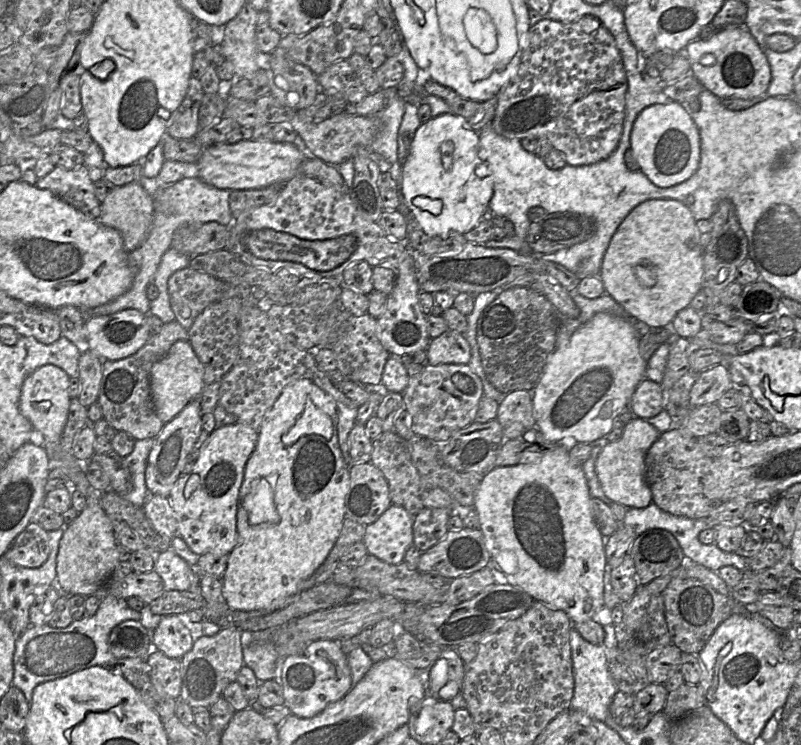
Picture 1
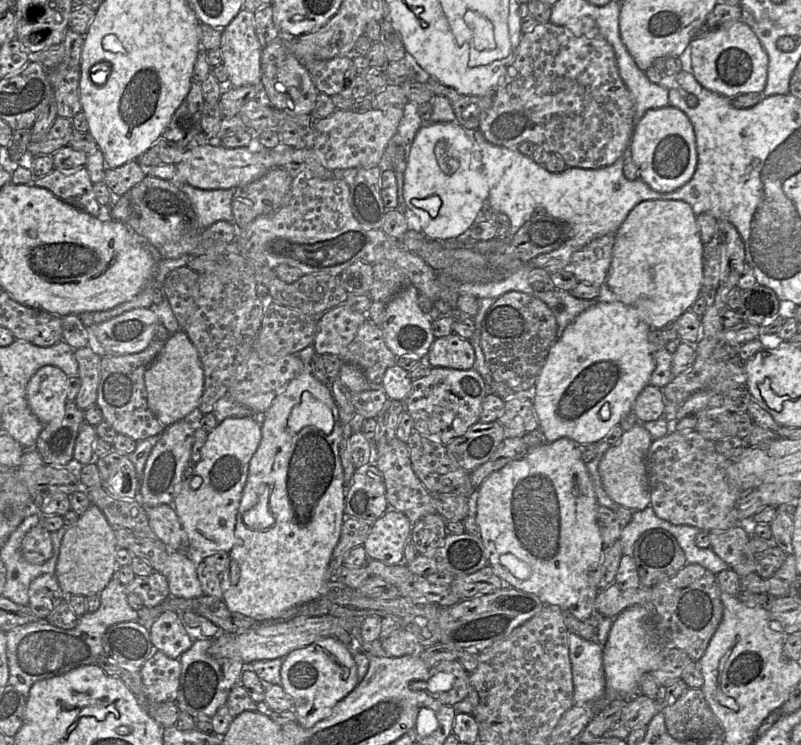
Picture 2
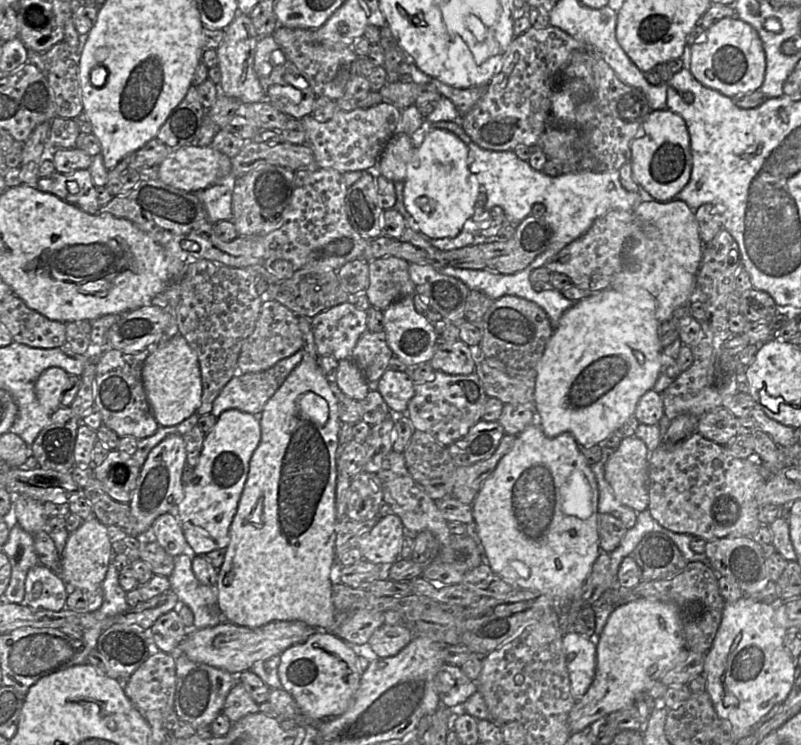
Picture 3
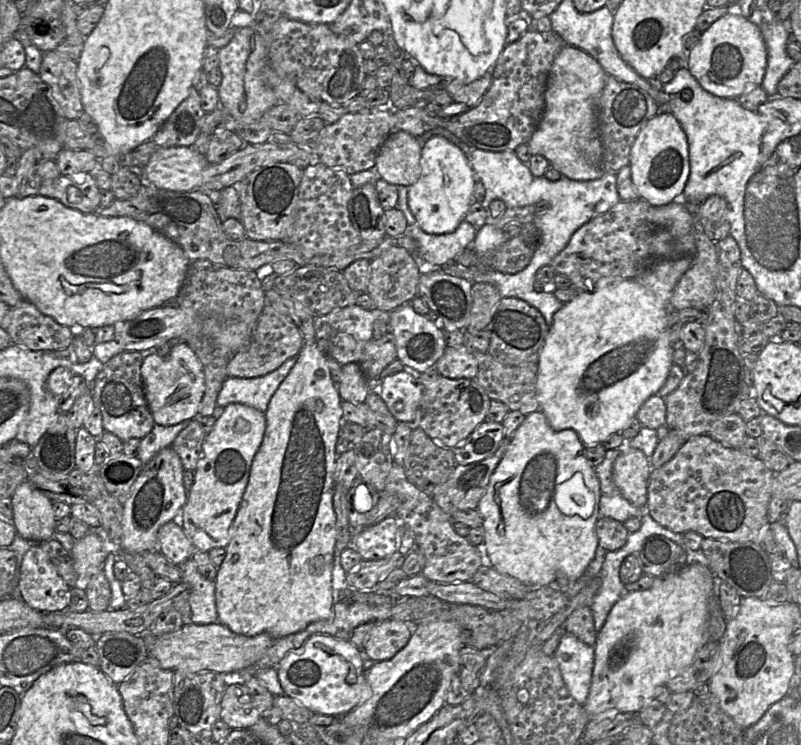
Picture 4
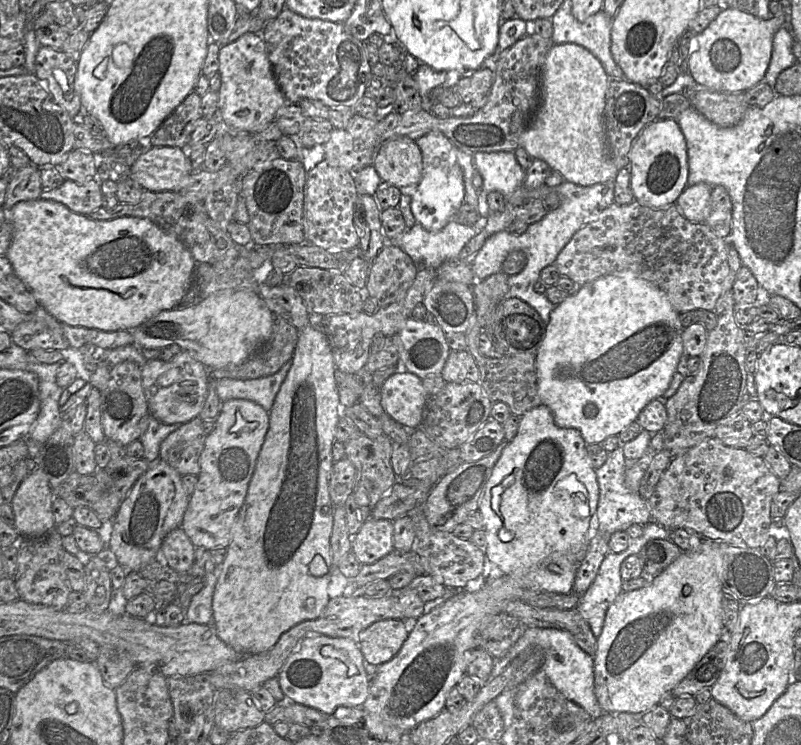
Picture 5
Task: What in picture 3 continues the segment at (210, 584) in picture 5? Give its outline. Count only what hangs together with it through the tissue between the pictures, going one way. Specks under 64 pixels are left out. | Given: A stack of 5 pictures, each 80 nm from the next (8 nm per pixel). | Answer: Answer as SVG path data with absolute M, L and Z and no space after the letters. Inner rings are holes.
M191 555L173 557L174 567L168 576L170 589L177 595L180 605L188 606L194 616L190 630L213 627L225 621L218 606L217 588L201 584L192 571Z

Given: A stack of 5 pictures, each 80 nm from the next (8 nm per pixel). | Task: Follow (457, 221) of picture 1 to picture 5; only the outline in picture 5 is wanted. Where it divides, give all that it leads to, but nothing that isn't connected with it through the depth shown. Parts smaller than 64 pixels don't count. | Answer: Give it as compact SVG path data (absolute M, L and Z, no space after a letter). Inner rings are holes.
M443 160L437 166L425 164L422 178L411 198L411 211L416 223L427 231L440 231L452 220L453 215L464 202L464 194L463 174L457 163L448 163Z

